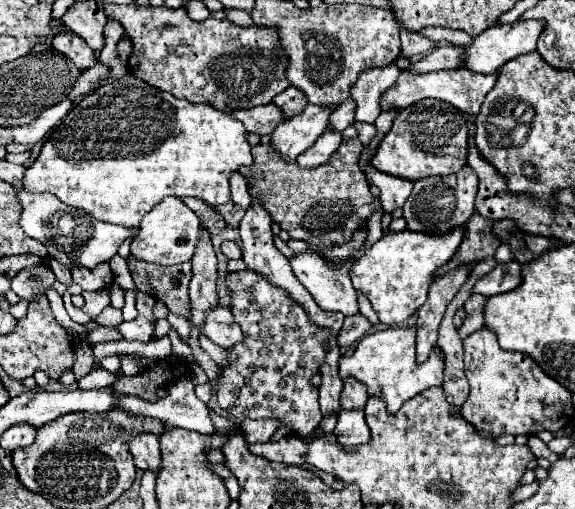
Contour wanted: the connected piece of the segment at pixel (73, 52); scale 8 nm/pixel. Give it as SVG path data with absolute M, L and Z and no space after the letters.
M71 30L55 34L53 48L59 50L61 54L65 54L67 58L71 58L77 64L79 70L85 70L85 68L89 68L89 66L95 64L93 50L87 46L87 42L79 34L75 34Z

